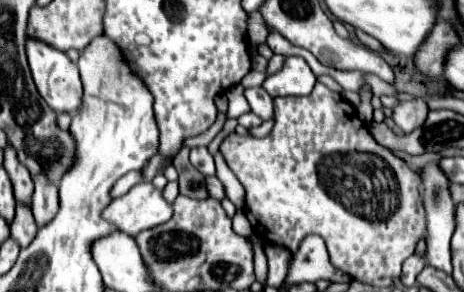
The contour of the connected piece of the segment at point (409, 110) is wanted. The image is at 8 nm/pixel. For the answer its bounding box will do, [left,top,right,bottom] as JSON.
[392,99,428,133]

